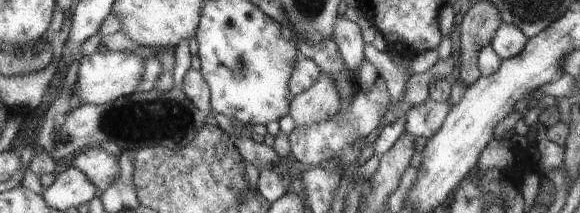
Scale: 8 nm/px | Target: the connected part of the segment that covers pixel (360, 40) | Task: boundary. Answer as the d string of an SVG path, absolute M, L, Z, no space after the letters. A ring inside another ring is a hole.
M340 16L336 18L333 37L344 57L345 64L349 67L350 74L354 75L358 65L365 58L363 30L356 22Z

